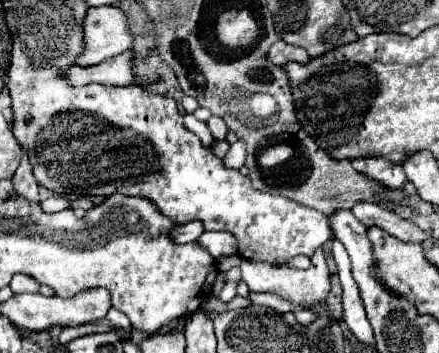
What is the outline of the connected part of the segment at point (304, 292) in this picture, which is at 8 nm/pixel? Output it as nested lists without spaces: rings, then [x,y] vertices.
[[[325,248],[317,250],[313,254],[313,264],[309,270],[289,270],[283,266],[275,266],[275,264],[263,264],[263,262],[253,262],[253,260],[243,260],[241,262],[241,270],[243,270],[243,280],[247,282],[249,290],[255,292],[275,292],[287,300],[291,300],[293,304],[299,304],[303,308],[309,308],[313,302],[325,302],[327,294],[329,294],[329,266],[325,262]]]

